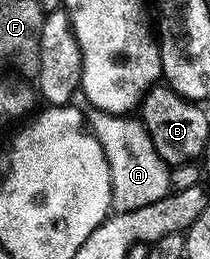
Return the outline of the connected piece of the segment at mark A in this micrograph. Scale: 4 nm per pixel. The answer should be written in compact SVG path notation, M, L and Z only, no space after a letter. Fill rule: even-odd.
M87 100L79 103L84 121L93 136L102 144L108 157L112 173L112 210L133 210L146 208L146 204L154 204L154 200L162 200L173 189L169 165L158 156L154 148L154 140L146 132L144 123L136 116L108 114L99 110Z

